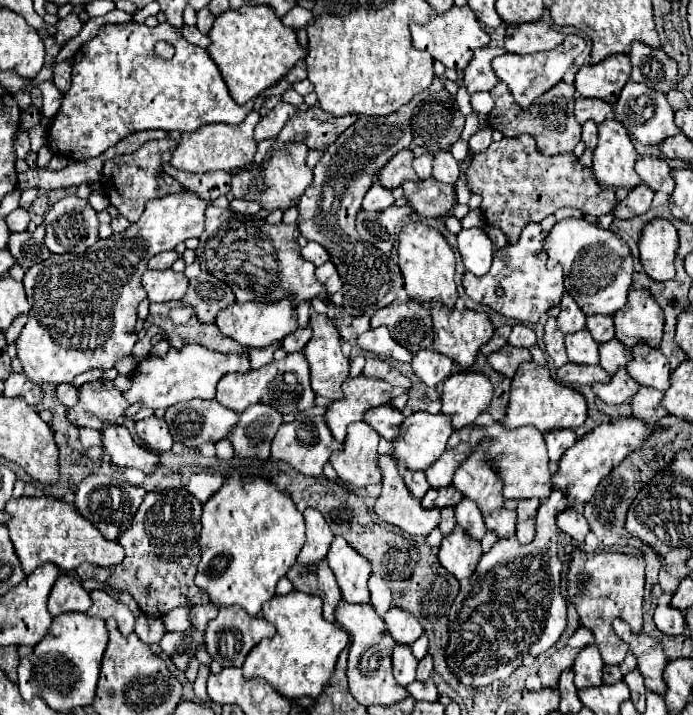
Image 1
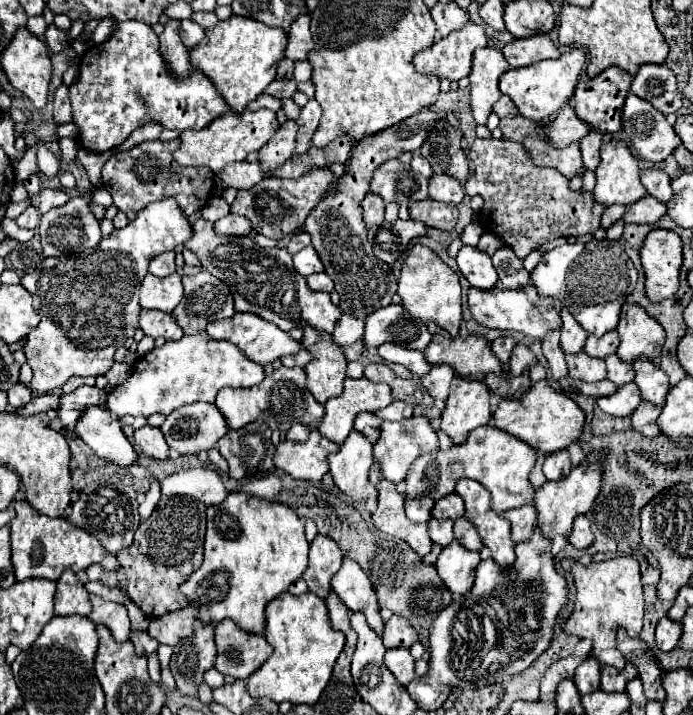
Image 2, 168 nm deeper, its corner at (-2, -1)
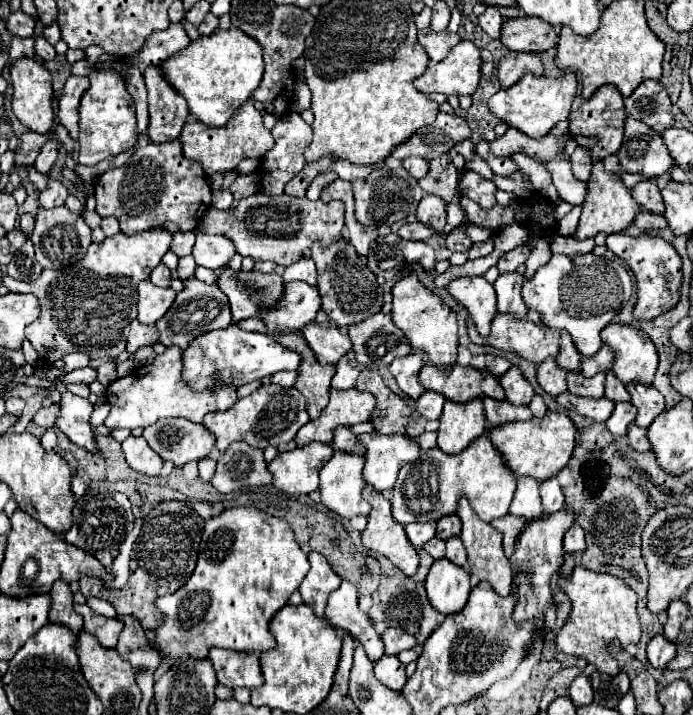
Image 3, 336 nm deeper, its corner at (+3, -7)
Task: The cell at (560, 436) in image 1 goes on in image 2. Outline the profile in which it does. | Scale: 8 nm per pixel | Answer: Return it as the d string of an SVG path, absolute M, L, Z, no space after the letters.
M561 450L557 454L549 454L545 458L543 464L543 474L547 480L559 480L565 478L571 472L571 464L569 464L569 454L567 450Z

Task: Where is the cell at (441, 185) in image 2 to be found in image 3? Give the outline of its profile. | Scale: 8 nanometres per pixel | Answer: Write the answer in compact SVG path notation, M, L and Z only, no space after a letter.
M426 194L420 204L416 218L424 224L432 224L438 232L444 232L446 226L446 202L436 194Z

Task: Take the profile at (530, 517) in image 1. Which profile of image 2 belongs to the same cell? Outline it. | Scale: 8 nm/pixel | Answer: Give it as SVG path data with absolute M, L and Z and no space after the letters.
M519 506L503 512L501 516L511 522L511 540L515 544L527 542L531 538L537 522L537 510L533 506Z

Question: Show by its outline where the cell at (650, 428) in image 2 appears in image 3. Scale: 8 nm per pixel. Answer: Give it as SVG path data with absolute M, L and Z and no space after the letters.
M630 424L628 426L628 438L630 438L630 446L636 448L638 452L648 452L650 450L650 440L646 436L646 428Z

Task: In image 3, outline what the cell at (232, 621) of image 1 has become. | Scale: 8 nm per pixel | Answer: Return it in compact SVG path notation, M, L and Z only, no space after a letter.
M210 648L208 658L214 664L218 682L228 688L236 688L236 686L256 688L264 682L260 672L260 660L258 660L258 654L254 652Z

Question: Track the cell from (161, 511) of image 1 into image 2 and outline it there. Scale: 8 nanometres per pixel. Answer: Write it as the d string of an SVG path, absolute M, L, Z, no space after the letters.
M163 496L151 518L145 520L135 532L133 544L117 554L121 564L117 576L121 576L127 596L149 618L159 618L189 606L189 602L179 594L179 586L201 566L203 538L205 506L189 496Z

